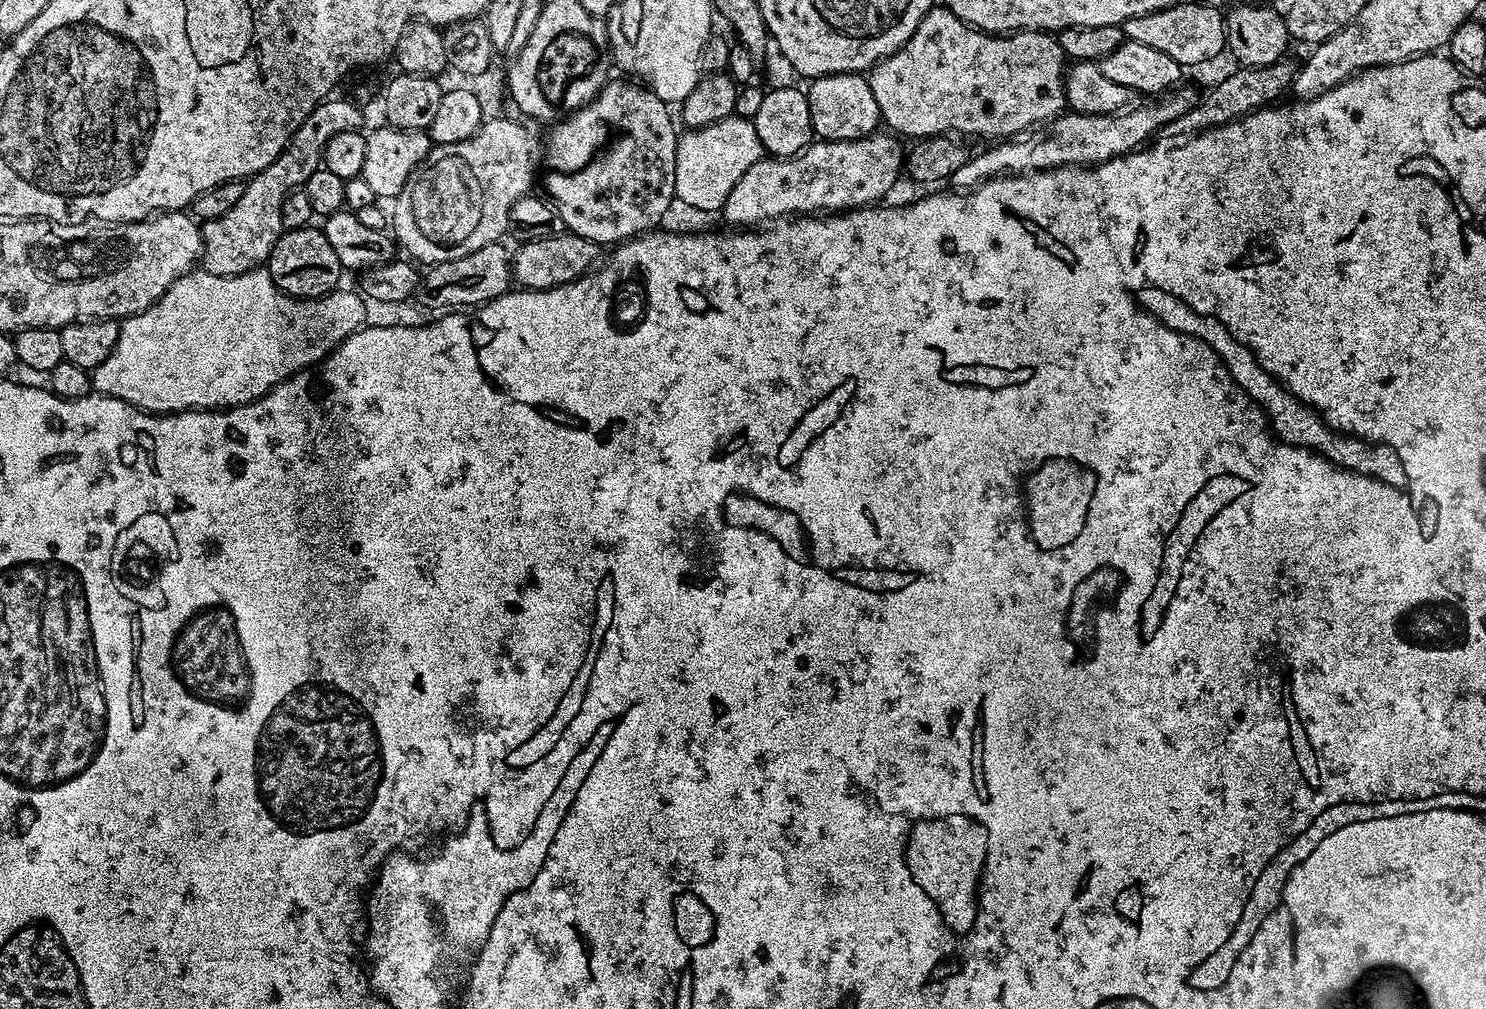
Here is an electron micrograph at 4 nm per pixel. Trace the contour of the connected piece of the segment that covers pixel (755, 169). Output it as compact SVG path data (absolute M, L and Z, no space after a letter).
M880 135L864 136L861 140L817 139L796 156L754 162L738 178L738 186L730 190L722 217L728 226L760 226L801 214L839 214L883 201L880 199L902 176L906 152L903 147L900 149L901 141L895 135Z

